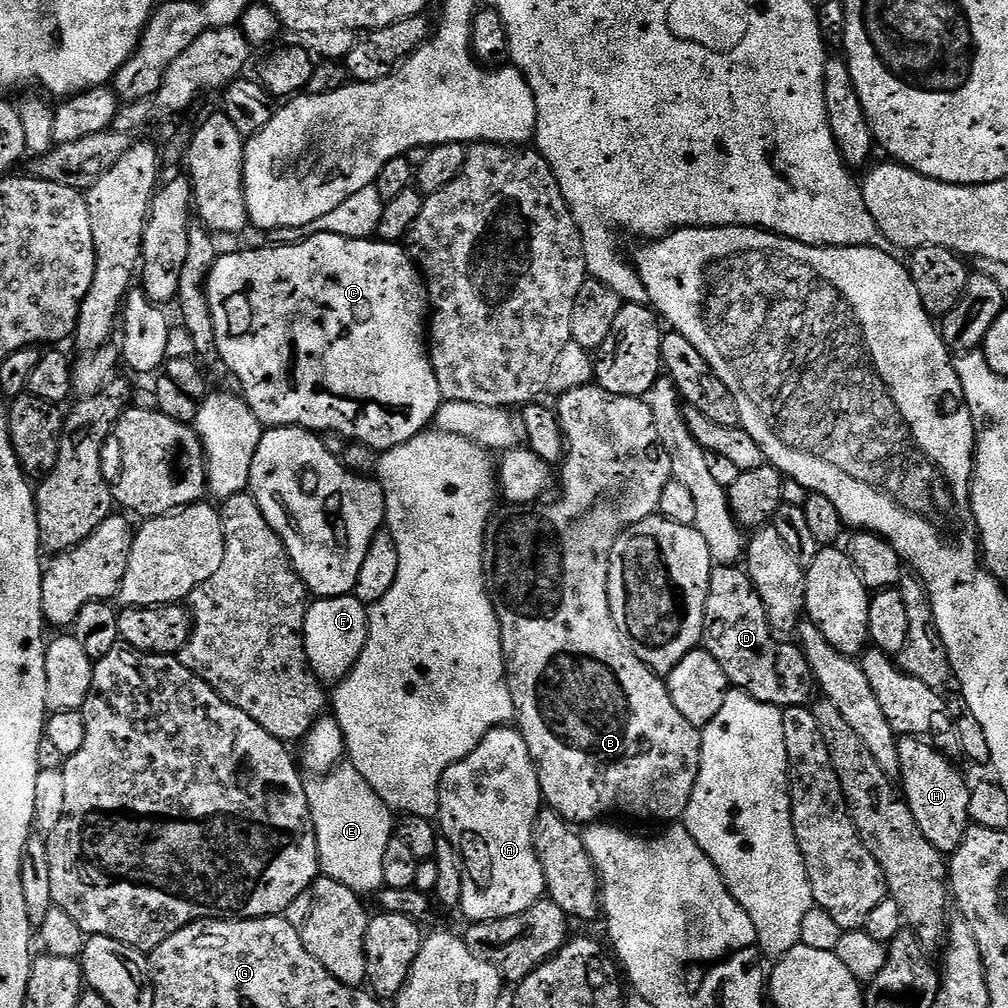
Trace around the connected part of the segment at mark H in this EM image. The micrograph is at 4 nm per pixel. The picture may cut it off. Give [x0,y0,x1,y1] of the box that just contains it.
[898,736,972,854]

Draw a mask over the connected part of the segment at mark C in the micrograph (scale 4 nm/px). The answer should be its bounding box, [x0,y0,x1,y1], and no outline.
[208,234,442,454]

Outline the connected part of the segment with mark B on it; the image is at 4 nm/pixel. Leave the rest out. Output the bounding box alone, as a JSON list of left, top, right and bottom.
[484,382,702,826]

